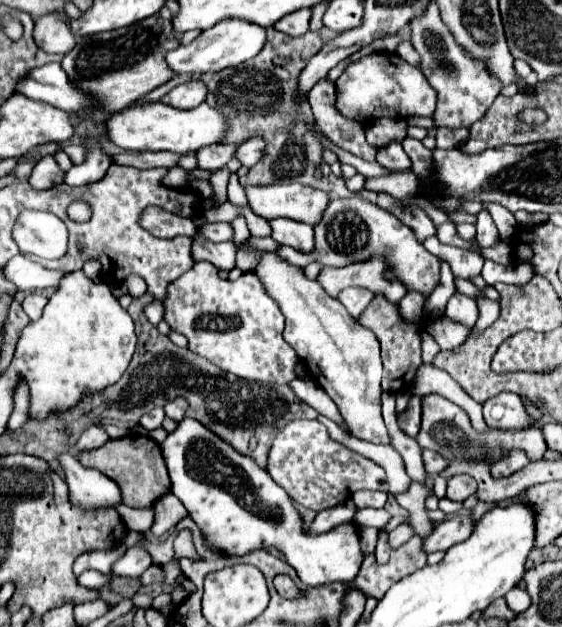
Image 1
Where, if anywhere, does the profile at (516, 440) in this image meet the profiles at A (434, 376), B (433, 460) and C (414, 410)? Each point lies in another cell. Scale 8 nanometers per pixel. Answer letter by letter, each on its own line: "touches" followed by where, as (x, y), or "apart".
A: touches (460, 408)
B: touches (438, 454)
C: touches (421, 416)

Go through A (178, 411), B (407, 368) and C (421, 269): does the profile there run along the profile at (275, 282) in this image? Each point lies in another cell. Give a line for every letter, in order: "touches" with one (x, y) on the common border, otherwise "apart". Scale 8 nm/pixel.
A: apart
B: touches (379, 349)
C: touches (286, 261)

